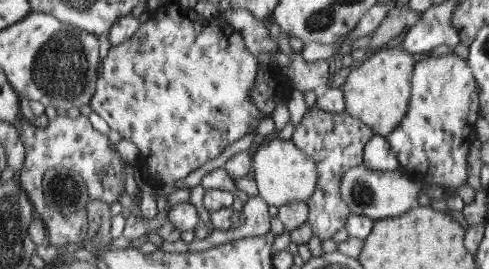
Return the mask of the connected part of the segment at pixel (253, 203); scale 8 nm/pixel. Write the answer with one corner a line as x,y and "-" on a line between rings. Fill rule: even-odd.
250,196
243,204
242,218
239,219
239,225
228,230
216,230
216,228
206,238
200,240
194,238
190,243
185,243
181,238
176,242
164,241
161,250
165,252
200,252
226,244
232,240
244,237
262,236
271,230
271,216
268,214
268,204
260,196

